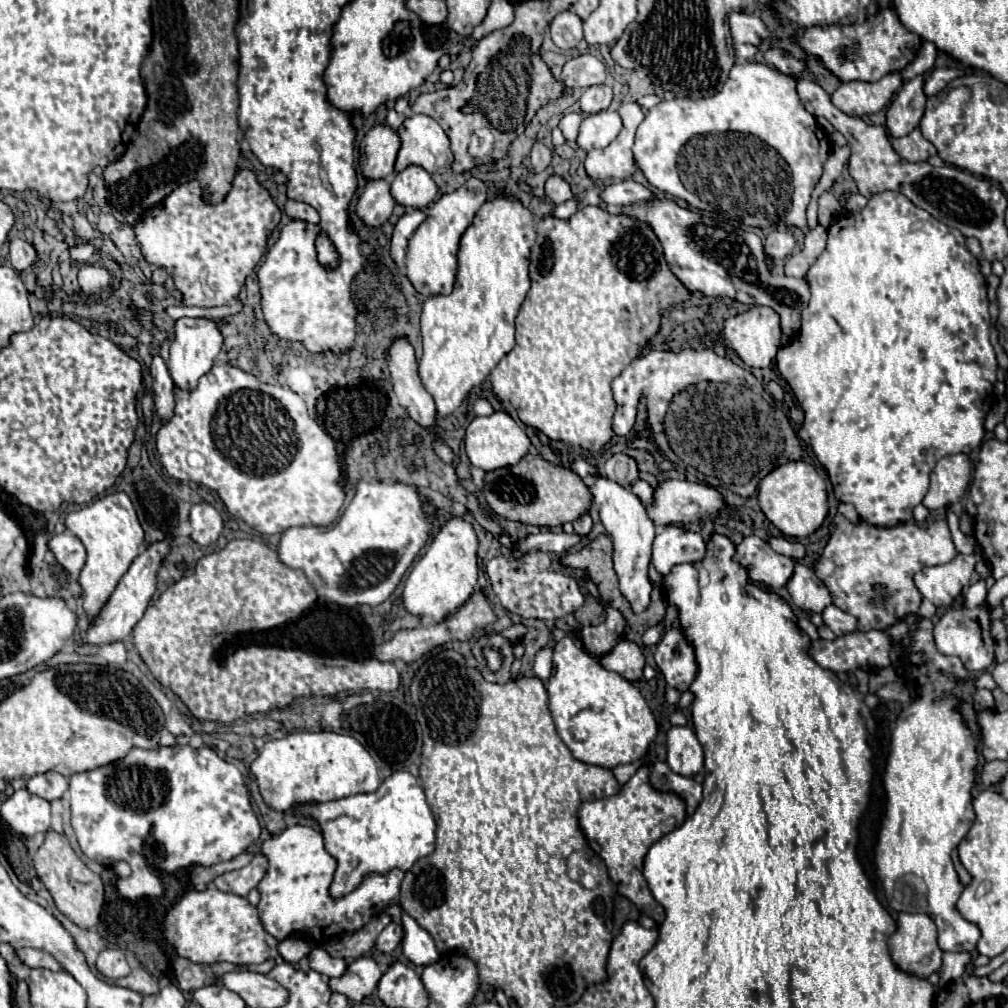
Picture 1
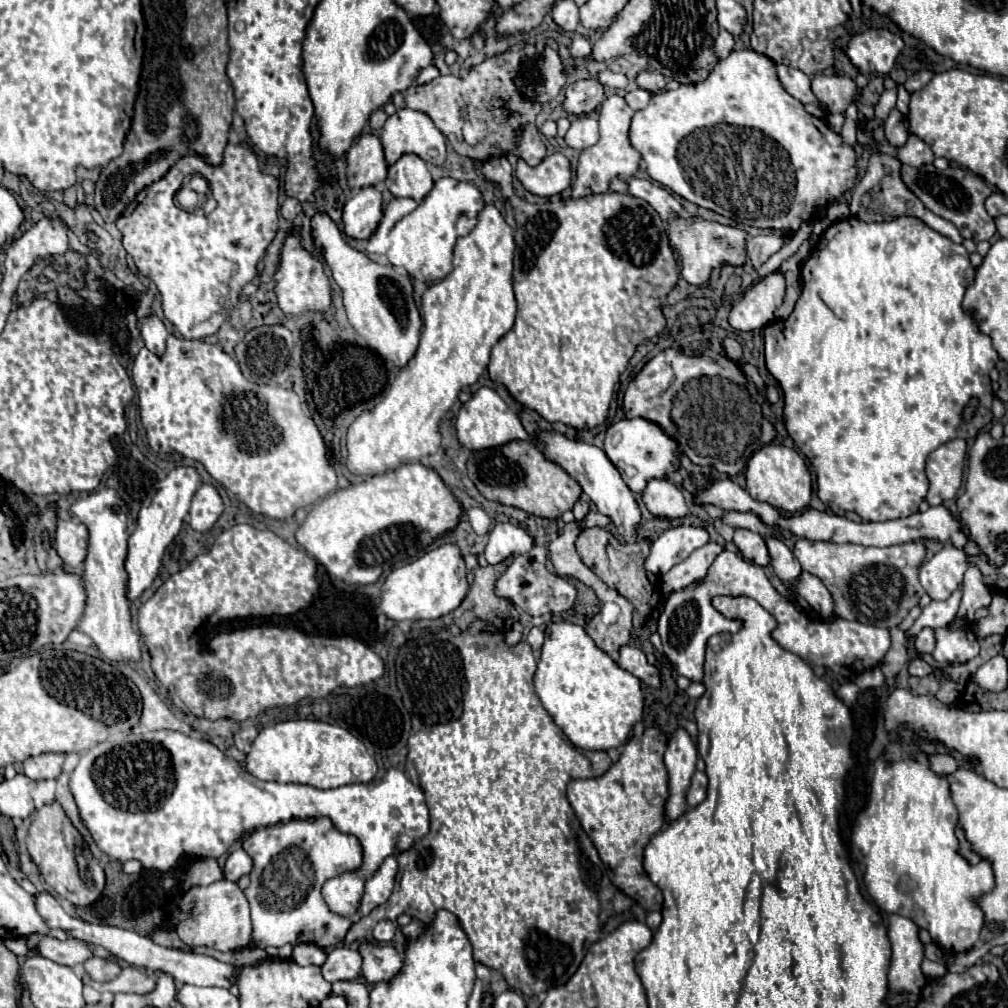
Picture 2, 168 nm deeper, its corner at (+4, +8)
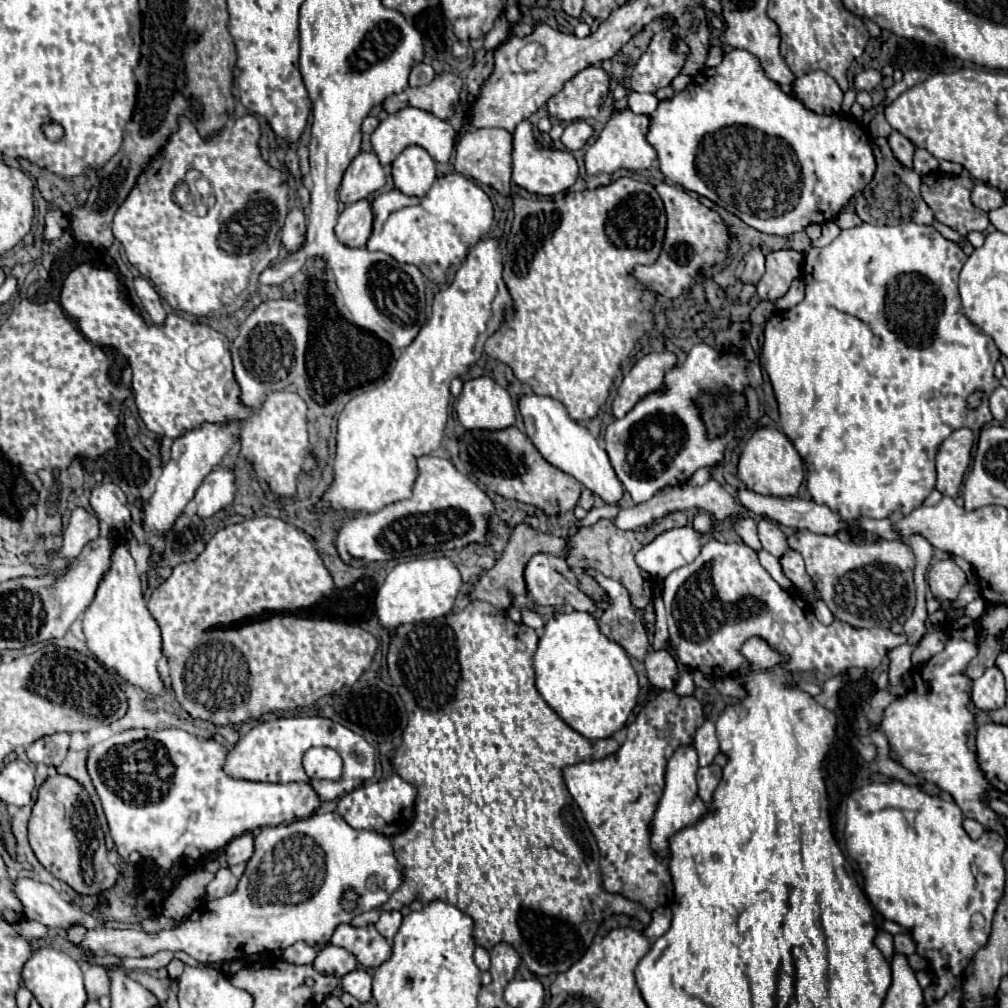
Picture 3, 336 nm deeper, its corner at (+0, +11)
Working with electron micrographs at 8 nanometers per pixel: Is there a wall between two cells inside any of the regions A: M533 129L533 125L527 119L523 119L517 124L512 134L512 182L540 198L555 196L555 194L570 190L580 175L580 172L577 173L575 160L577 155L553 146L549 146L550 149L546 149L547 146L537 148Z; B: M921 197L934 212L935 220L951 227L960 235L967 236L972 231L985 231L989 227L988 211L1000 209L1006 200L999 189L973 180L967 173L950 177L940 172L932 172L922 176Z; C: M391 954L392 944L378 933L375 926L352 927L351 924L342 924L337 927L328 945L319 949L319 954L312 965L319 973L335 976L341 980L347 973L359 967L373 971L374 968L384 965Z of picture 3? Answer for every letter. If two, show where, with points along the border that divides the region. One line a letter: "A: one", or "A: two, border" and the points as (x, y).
A: one
B: two, border (975, 181), (970, 192), (970, 200), (987, 212)
C: two, border (330, 941), (332, 944), (346, 948), (356, 959), (359, 966)

